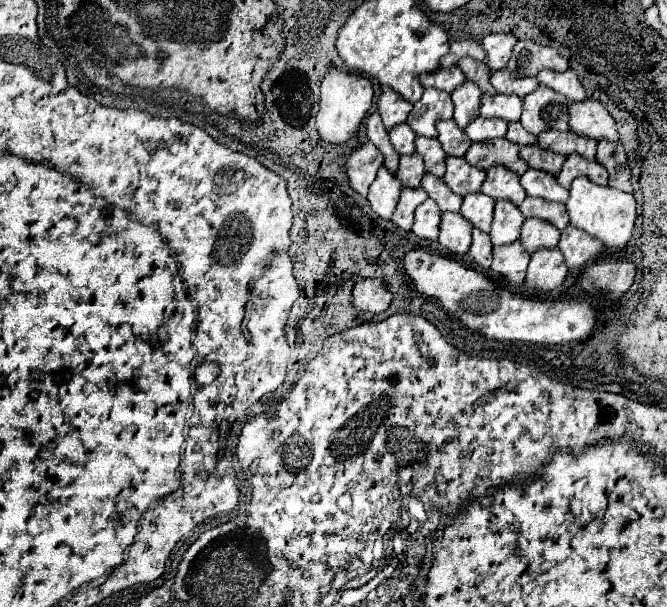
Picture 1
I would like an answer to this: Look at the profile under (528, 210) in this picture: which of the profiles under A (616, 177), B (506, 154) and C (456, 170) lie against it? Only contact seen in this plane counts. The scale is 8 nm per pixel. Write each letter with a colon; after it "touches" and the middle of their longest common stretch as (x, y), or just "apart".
A: apart
B: apart
C: apart

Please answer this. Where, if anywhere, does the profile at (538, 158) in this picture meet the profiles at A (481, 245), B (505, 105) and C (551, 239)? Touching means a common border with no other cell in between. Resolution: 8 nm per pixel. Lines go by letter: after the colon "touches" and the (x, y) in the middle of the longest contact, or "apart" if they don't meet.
A: apart
B: apart
C: apart

